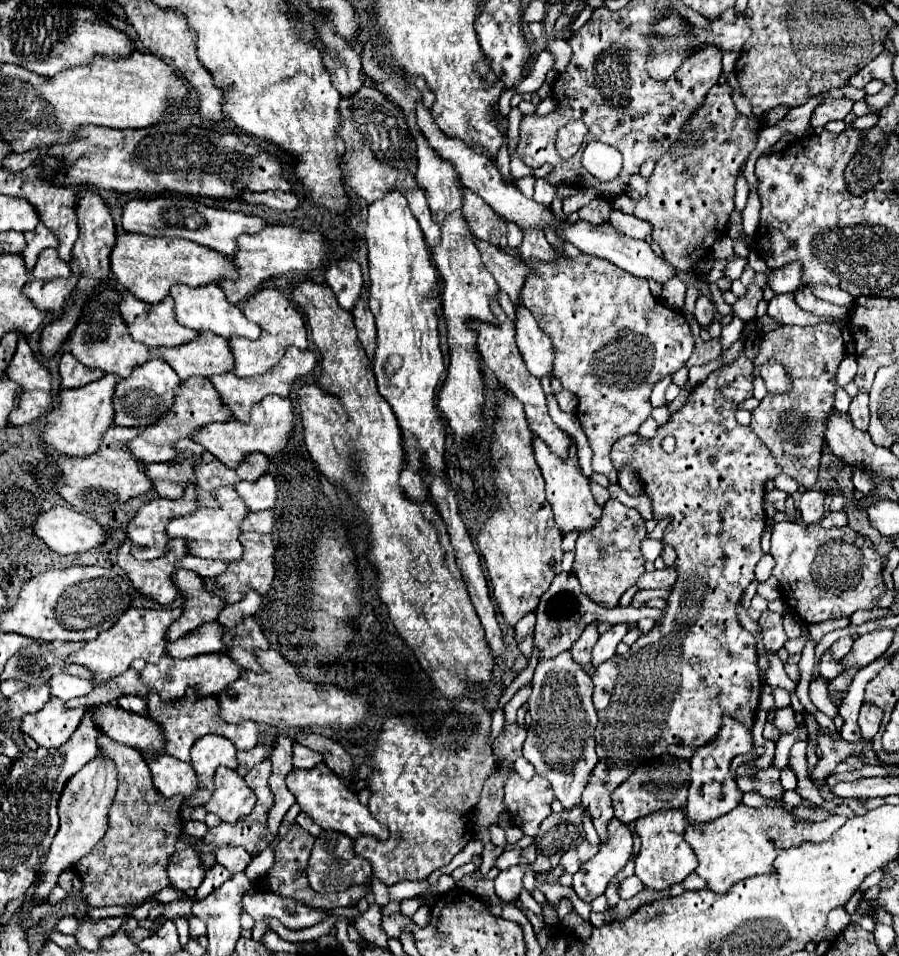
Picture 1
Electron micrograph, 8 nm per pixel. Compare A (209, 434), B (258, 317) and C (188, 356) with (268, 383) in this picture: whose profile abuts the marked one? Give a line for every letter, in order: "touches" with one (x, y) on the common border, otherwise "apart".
A: touches (256, 403)
B: touches (274, 366)
C: touches (220, 373)

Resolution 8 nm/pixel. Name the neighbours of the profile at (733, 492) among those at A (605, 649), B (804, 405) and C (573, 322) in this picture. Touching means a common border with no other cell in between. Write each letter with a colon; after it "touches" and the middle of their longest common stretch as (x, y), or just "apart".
A: touches (606, 660)
B: touches (766, 447)
C: touches (612, 448)

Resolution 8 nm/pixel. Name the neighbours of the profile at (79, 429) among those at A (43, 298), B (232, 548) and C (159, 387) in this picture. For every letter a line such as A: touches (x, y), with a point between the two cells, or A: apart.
A: apart
B: apart
C: touches (113, 401)

